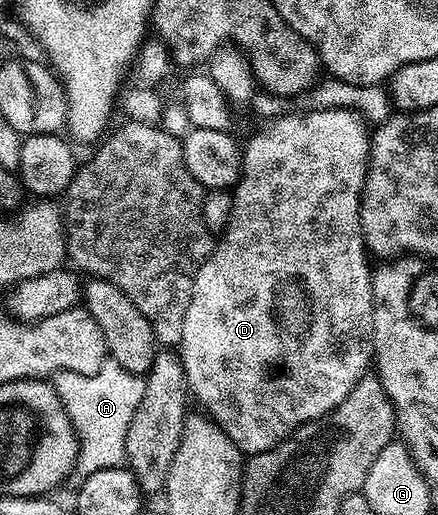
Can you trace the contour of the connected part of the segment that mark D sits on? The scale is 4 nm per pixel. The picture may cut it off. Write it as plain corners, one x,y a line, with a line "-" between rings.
351,108
305,109
294,115
281,113
262,131
244,140
241,153
241,178
232,188
233,208
224,231
216,240
213,252
207,257
194,277
194,287
187,315
183,322
183,335
179,356
185,370
188,394
202,403
204,414
221,427
223,433
246,456
258,455
281,443
292,431
304,423
315,421
343,401
351,389
370,370
373,359
373,277
371,259
365,250
361,232
361,191
369,172
369,141
371,127
366,117

